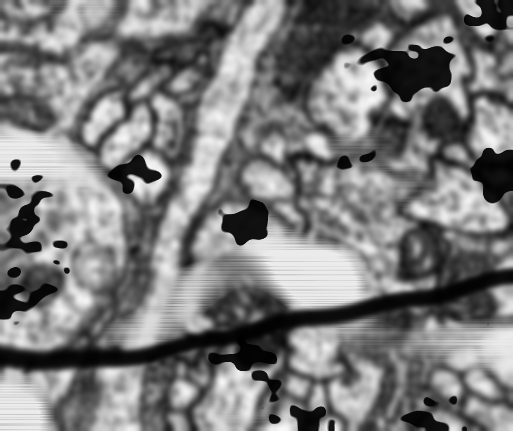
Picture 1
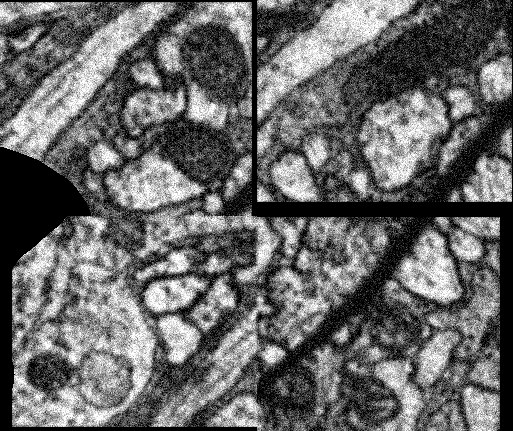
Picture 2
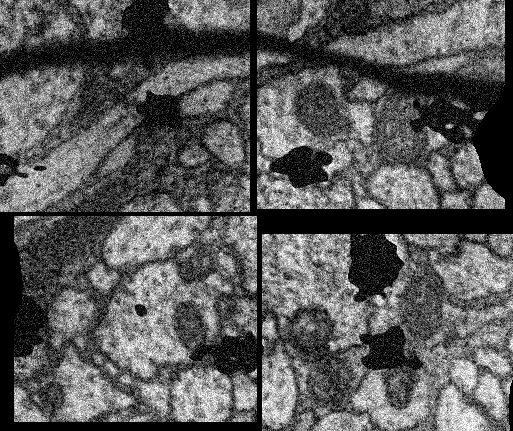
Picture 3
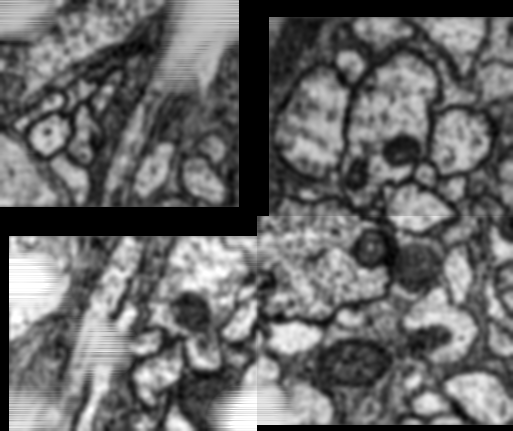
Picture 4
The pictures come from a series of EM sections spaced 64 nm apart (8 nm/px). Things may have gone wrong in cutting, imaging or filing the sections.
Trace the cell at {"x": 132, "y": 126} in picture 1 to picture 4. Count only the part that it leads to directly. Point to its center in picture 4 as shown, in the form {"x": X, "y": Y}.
{"x": 49, "y": 135}

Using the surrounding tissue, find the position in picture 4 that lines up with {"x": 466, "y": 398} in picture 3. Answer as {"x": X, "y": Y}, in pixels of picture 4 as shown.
{"x": 450, "y": 404}

